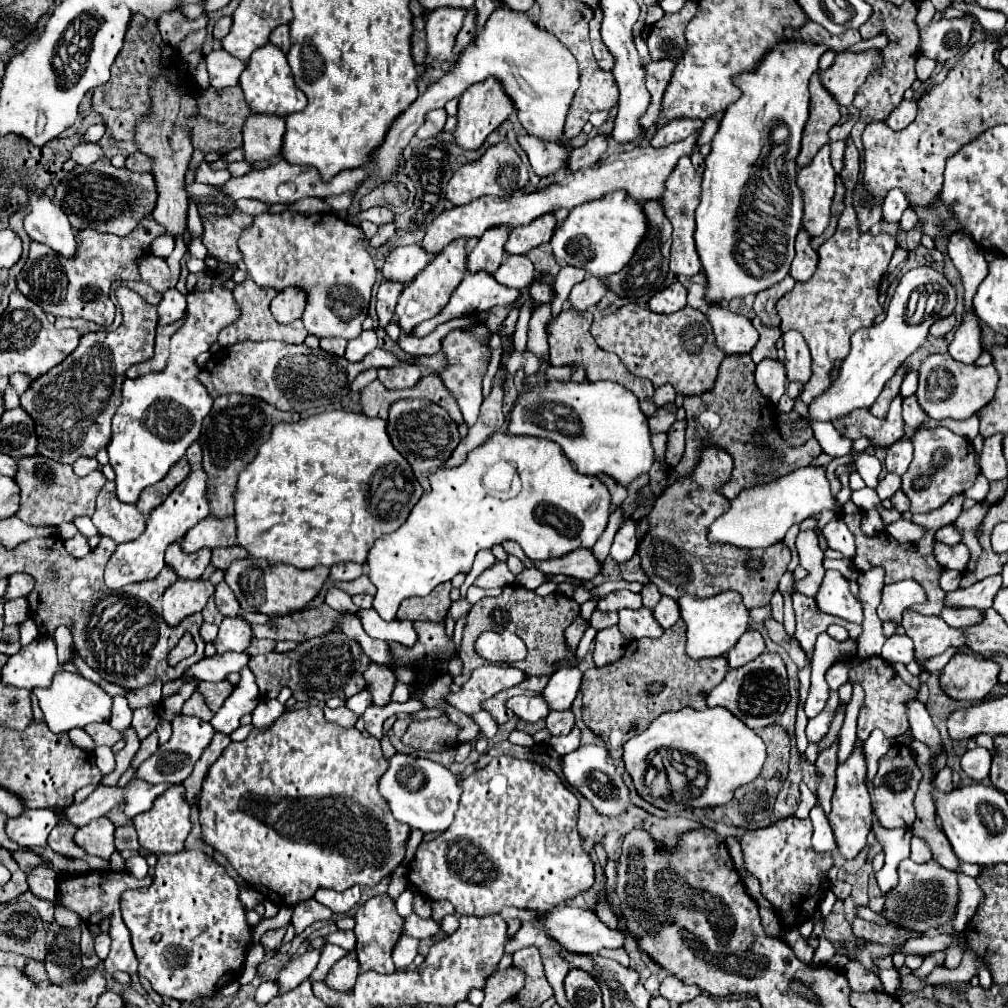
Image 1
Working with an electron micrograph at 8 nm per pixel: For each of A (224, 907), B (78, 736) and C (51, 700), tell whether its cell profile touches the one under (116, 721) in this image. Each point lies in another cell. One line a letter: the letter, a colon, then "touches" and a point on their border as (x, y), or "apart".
A: apart
B: apart
C: touches (110, 710)

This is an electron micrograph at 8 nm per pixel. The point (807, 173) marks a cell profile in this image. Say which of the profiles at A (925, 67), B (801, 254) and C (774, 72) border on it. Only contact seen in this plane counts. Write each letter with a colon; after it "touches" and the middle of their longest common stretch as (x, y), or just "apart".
A: apart
B: touches (806, 232)
C: touches (801, 197)

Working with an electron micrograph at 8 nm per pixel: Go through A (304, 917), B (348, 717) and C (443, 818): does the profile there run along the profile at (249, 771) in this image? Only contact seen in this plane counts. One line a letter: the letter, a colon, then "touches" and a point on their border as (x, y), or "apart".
A: touches (303, 900)
B: touches (335, 722)
C: touches (387, 802)

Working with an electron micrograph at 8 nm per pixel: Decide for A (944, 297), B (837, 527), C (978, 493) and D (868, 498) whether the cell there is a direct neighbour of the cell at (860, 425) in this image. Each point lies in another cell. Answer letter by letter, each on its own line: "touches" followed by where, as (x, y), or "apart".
A: touches (849, 412)
B: apart
C: apart
D: apart

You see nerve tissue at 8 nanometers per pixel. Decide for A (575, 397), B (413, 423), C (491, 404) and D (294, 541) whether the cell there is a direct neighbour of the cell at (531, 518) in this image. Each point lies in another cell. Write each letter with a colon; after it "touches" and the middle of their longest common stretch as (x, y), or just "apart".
A: touches (560, 450)
B: touches (428, 477)
C: touches (471, 450)
D: touches (393, 530)

